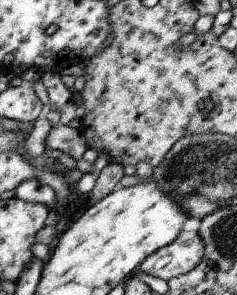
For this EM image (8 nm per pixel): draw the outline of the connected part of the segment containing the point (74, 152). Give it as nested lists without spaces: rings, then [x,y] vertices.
[[[58,122],[52,126],[45,138],[47,149],[60,150],[73,160],[80,160],[87,149],[79,129],[72,129]]]

